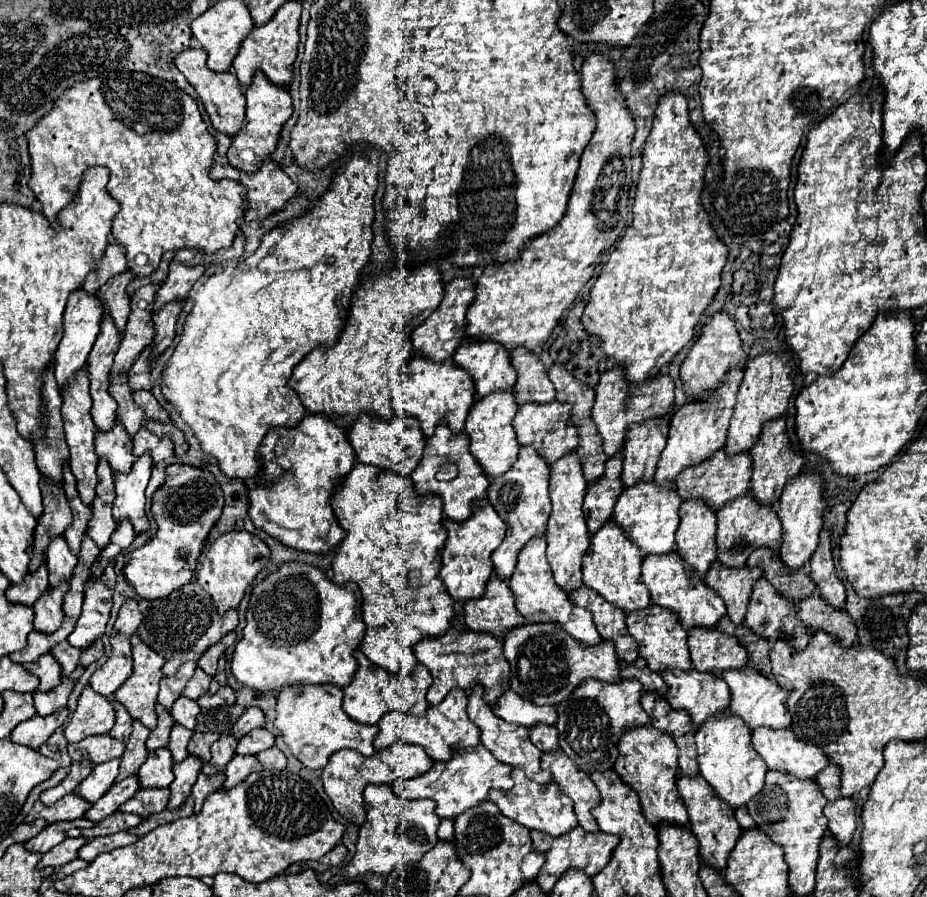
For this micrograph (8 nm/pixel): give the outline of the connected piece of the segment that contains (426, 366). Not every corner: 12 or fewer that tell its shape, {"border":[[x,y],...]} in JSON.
{"border":[[415,354],[393,388],[395,410],[425,436],[463,430],[471,376]]}

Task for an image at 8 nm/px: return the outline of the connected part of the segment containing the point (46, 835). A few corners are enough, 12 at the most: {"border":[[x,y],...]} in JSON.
{"border":[[91,820],[53,822],[25,842],[29,852],[45,854],[65,840],[69,828],[91,828]]}

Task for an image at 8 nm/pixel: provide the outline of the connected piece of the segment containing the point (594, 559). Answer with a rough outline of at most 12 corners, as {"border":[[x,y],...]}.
{"border":[[609,520],[583,556],[583,584],[625,614],[651,604],[643,556]]}

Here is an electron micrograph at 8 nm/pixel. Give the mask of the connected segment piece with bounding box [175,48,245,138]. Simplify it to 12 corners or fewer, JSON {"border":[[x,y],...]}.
{"border":[[183,50],[175,66],[197,90],[213,128],[233,138],[245,94],[231,72],[207,68],[205,50]]}

